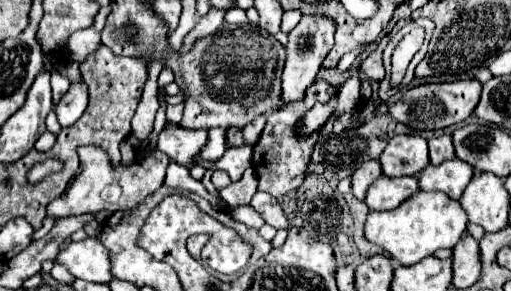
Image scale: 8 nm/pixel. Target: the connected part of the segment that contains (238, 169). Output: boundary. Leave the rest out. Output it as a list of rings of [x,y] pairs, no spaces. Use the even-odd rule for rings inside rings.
[[[243,146],[243,148],[233,148],[233,150],[227,150],[225,156],[217,162],[199,162],[201,166],[205,168],[213,168],[213,170],[227,170],[231,180],[237,182],[243,172],[247,168],[251,168],[251,148],[249,146]]]

